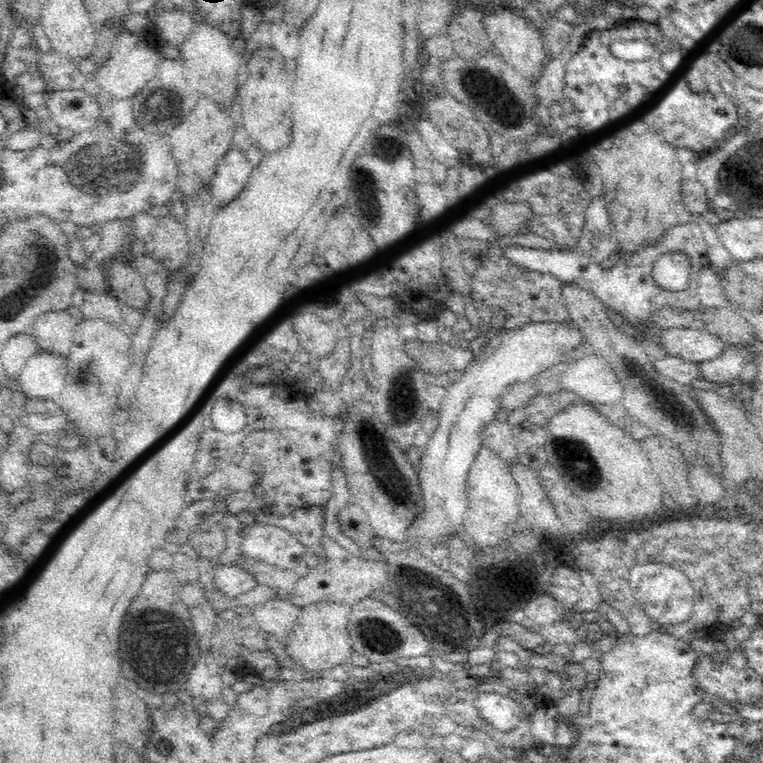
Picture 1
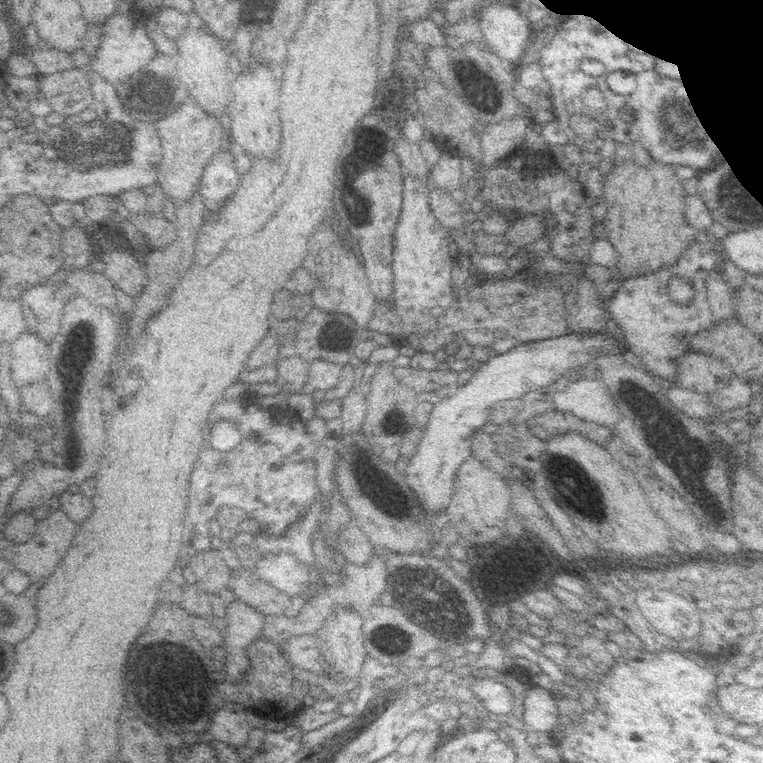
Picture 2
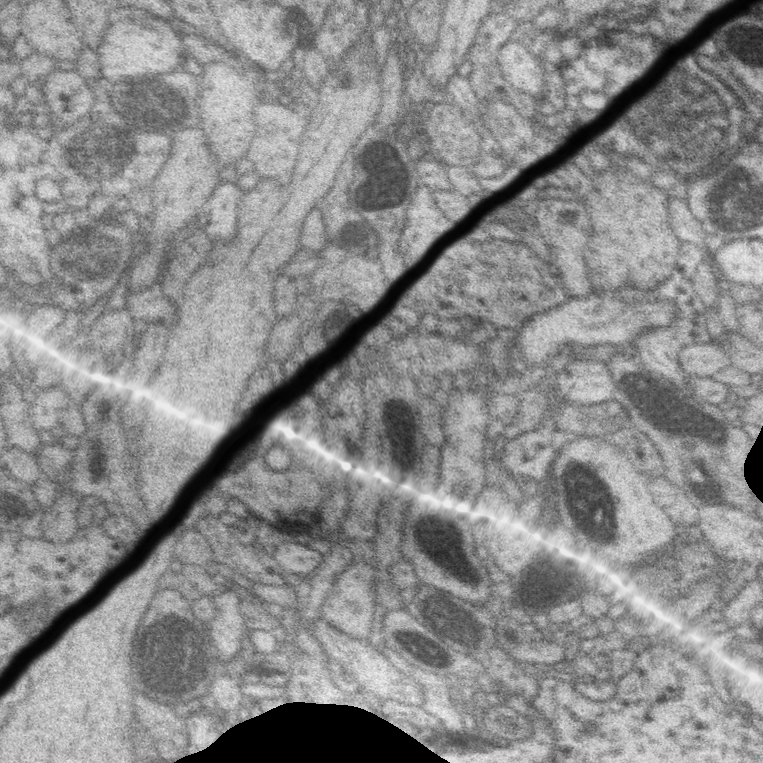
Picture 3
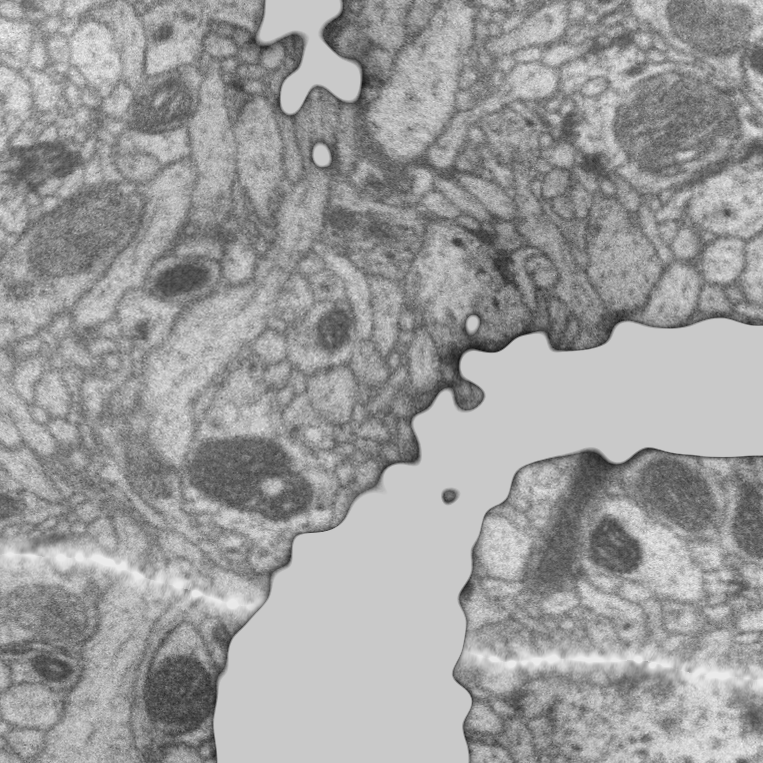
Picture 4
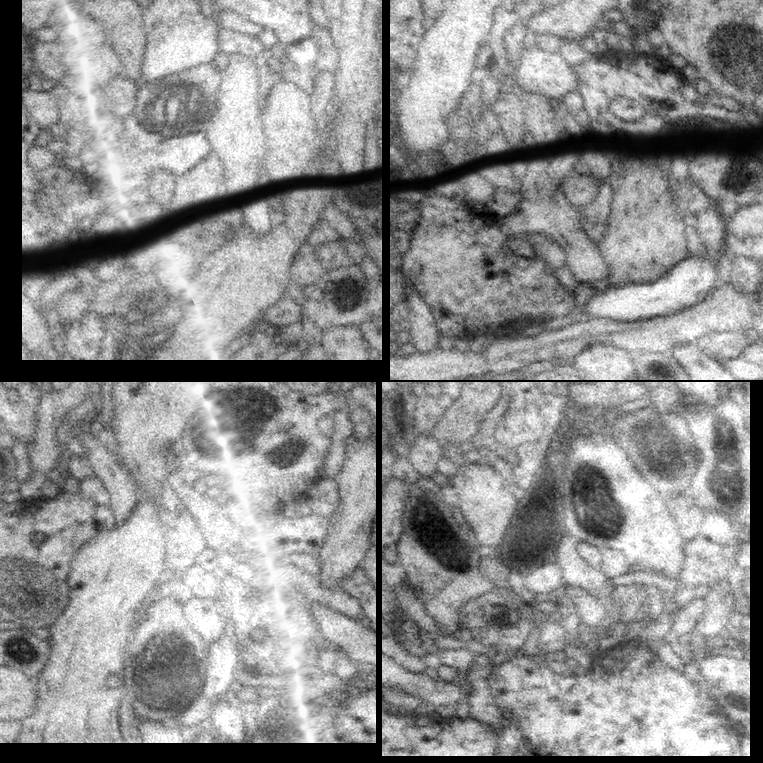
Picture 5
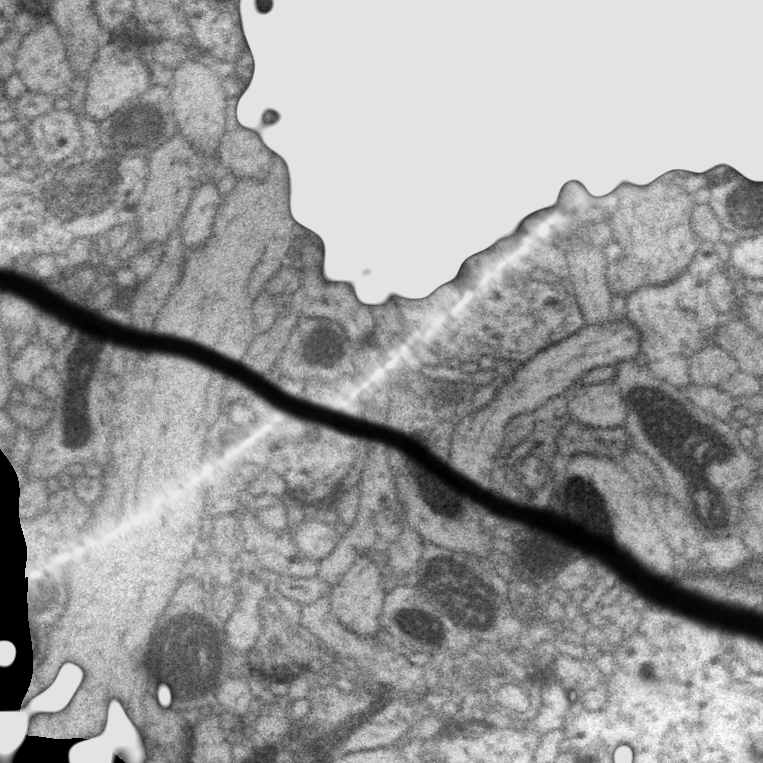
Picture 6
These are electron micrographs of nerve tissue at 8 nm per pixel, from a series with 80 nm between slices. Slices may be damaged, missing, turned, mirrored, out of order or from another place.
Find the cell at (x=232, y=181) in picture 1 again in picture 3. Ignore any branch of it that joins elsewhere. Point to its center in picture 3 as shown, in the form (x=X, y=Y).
(x=219, y=218)

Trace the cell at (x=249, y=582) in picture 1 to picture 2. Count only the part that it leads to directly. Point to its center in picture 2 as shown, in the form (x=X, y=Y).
(x=243, y=621)

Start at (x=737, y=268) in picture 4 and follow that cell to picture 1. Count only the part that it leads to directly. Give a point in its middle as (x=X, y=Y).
(x=747, y=239)

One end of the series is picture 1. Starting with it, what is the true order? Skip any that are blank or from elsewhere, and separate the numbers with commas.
1, 2, 6, 3, 5, 4

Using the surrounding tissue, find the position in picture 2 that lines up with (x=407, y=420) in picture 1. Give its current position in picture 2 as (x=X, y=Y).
(x=394, y=430)

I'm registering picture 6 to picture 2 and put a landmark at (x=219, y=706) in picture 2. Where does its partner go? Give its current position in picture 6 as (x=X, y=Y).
(x=225, y=668)

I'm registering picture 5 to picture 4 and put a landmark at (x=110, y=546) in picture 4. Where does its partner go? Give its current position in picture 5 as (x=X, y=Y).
(x=108, y=509)

